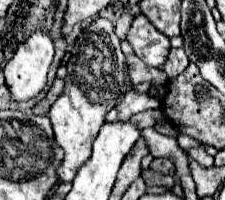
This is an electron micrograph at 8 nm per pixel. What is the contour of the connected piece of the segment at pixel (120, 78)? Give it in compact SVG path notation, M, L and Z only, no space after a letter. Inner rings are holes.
M95 19L75 39L71 59L67 61L65 89L51 105L49 117L55 131L55 141L63 147L65 157L59 167L59 181L73 181L81 163L91 157L91 145L99 127L105 123L105 113L117 105L127 93L127 63L121 51L121 39L115 35L115 27L109 19Z

